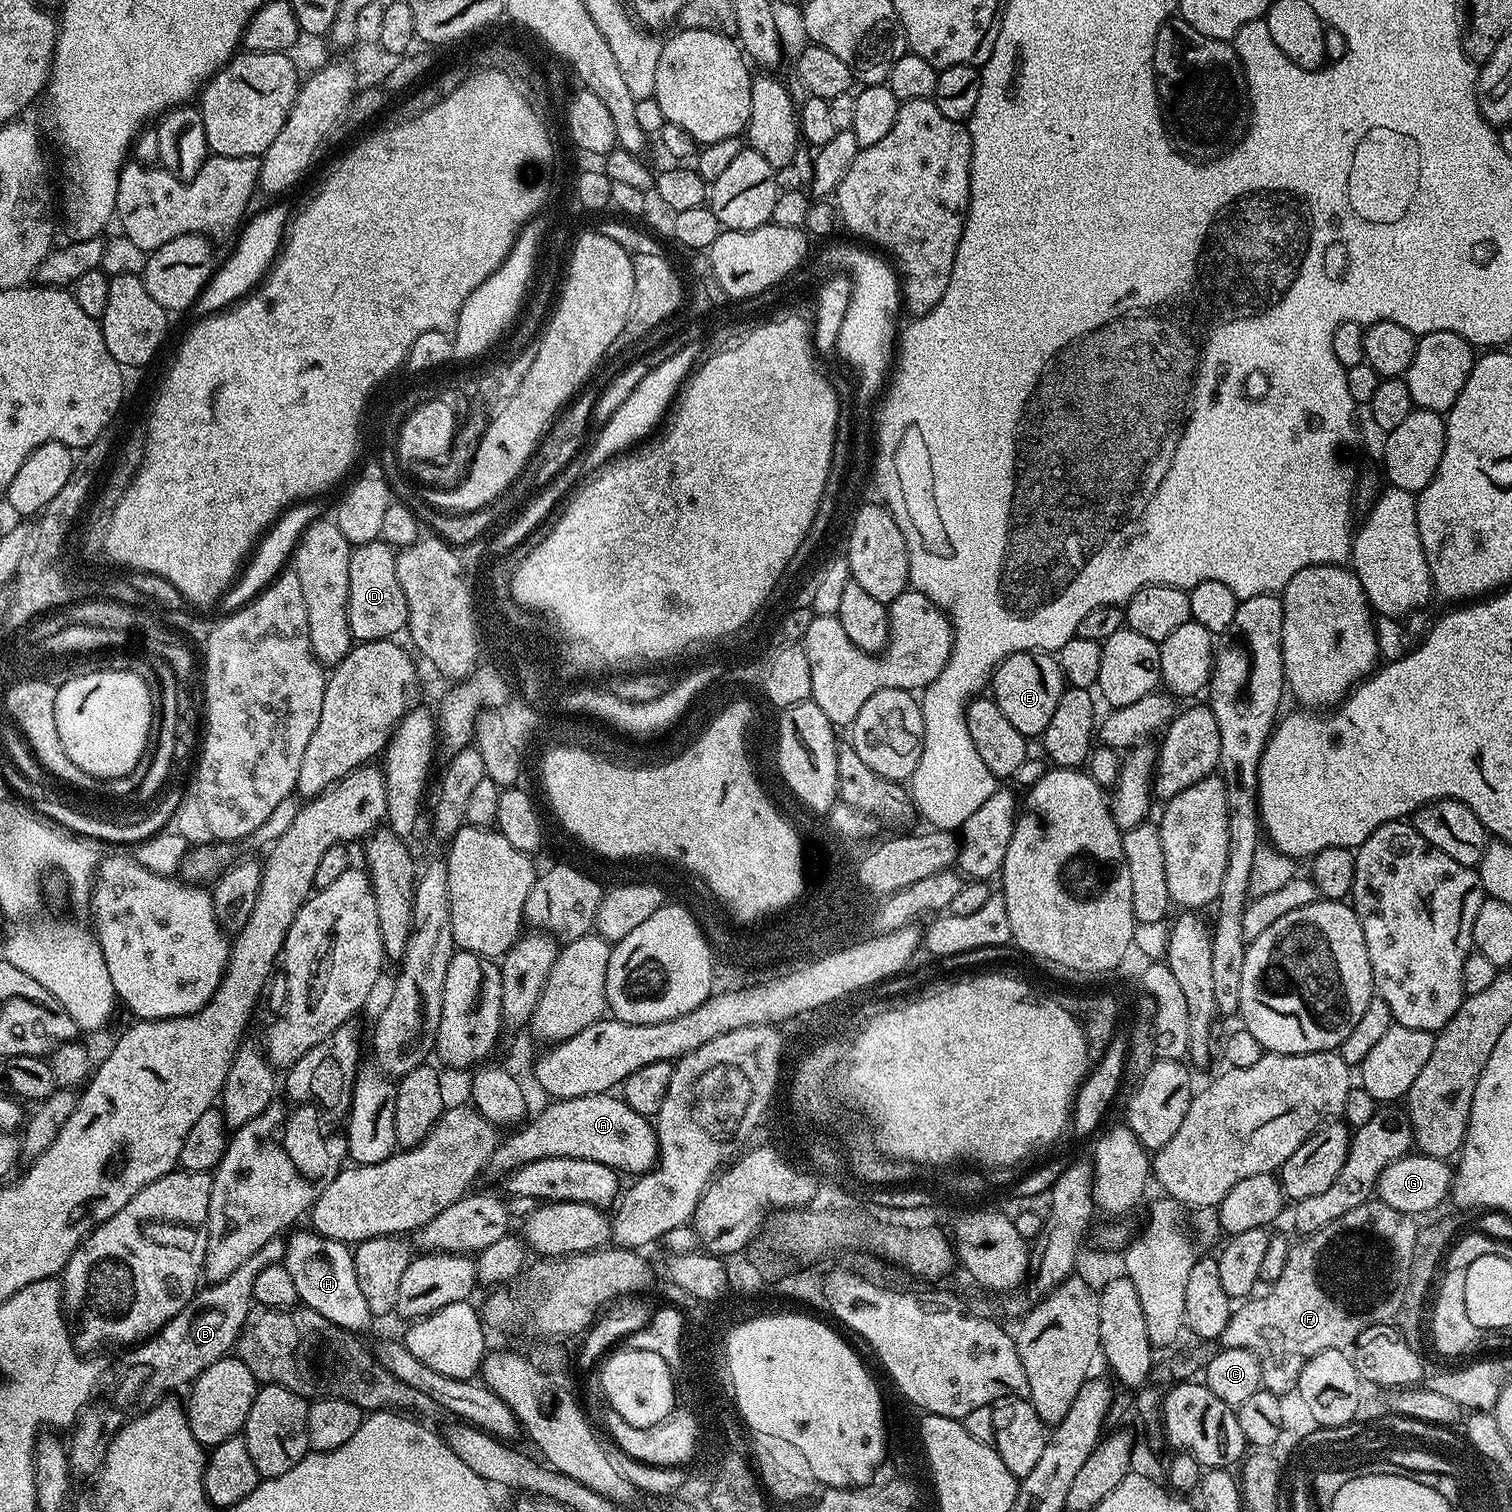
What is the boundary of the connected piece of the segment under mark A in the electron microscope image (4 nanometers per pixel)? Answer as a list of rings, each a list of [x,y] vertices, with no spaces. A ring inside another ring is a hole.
[[[602,1092],[548,1102],[536,1117],[533,1115],[516,1130],[521,1132],[506,1136],[496,1147],[490,1161],[490,1172],[504,1178],[515,1168],[526,1166],[538,1158],[582,1158],[602,1162],[602,1166],[610,1166],[621,1173],[652,1171],[660,1154],[653,1121],[642,1114],[634,1114],[626,1101],[614,1095]]]

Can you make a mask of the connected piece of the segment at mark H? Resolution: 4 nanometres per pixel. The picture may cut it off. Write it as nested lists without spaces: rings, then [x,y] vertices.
[[[306,1230],[293,1231],[289,1235],[283,1260],[284,1268],[298,1289],[301,1303],[349,1332],[363,1333],[374,1317],[358,1283],[351,1247],[314,1230]]]

